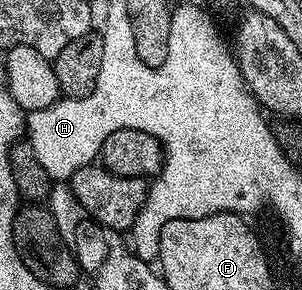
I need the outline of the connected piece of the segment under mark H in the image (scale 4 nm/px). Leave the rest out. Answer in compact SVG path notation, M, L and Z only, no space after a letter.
M92 92L83 99L63 97L45 109L26 114L26 142L31 144L37 161L53 181L70 180L77 169L90 166L102 154L105 139L115 132L107 131L107 127L99 127L99 123L91 123L91 99L95 99Z

